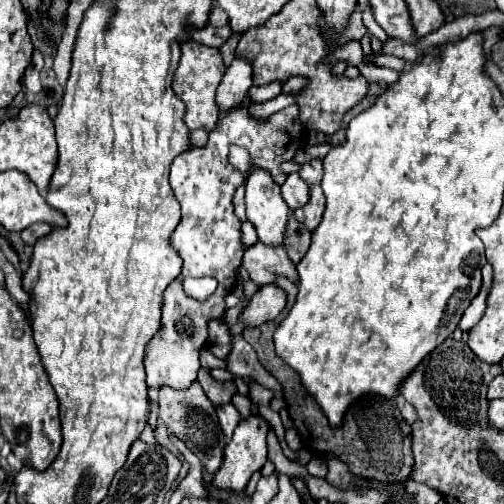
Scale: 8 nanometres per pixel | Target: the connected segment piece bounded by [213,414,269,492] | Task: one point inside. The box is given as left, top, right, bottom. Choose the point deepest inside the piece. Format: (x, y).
(246, 452)

